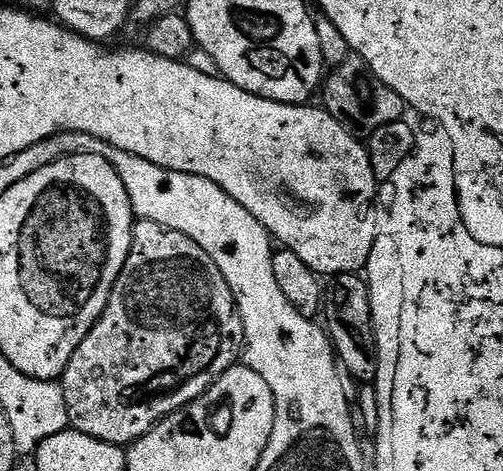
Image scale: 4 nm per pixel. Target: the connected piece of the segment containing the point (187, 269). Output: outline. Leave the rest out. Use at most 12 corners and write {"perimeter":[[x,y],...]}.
{"perimeter":[[136,219],[61,387],[74,431],[130,446],[245,347],[233,290]]}

